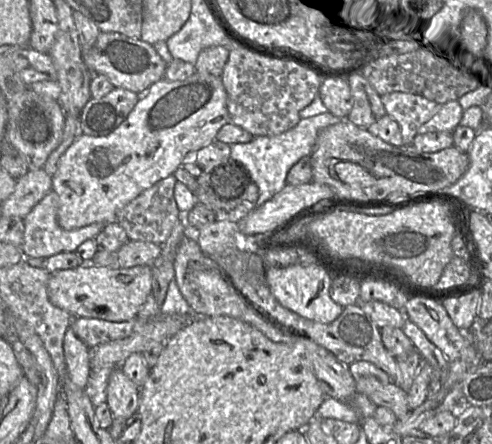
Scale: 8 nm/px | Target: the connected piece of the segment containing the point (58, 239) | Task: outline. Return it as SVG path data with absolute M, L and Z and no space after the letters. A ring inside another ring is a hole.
M49 192L23 219L24 241L20 250L24 258L46 259L62 252L74 252L84 241L94 239L107 223L93 223L74 230L64 230L57 222L59 196Z

